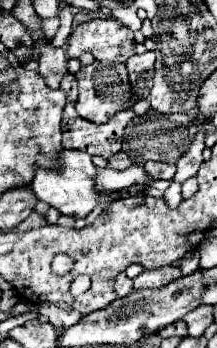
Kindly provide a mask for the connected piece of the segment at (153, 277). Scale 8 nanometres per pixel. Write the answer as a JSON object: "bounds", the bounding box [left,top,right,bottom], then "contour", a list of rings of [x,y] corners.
{"bounds":[133,266,181,290],"contour":[[[163,266],[163,268],[157,268],[157,270],[145,270],[143,274],[139,274],[133,282],[135,282],[135,290],[141,290],[141,288],[161,288],[165,284],[171,284],[173,280],[181,278],[181,270],[179,266]]]}

